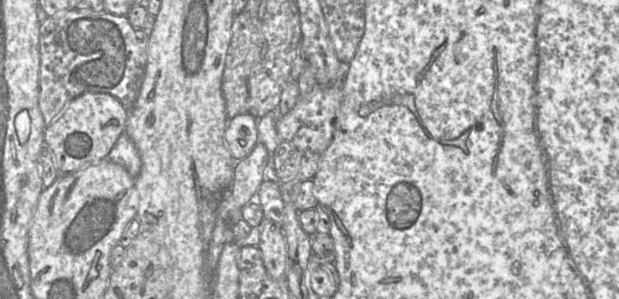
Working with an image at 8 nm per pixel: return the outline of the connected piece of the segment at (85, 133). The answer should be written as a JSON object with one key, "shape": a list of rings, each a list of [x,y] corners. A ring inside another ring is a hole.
{"shape":[[[88,92],[71,100],[60,115],[45,127],[44,141],[53,156],[59,173],[72,173],[108,157],[119,136],[125,131],[129,111],[109,93]]]}

